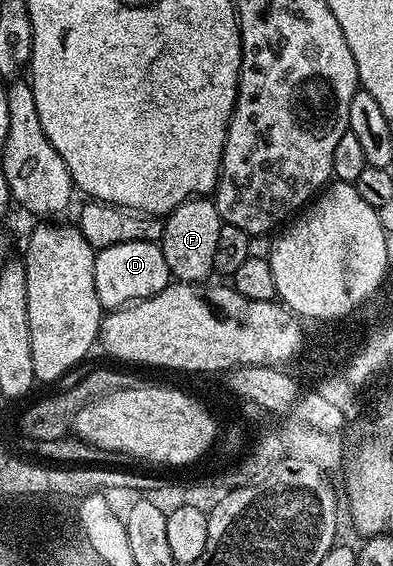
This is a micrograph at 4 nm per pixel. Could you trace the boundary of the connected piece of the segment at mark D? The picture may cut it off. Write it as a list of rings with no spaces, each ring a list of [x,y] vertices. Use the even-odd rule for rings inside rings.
[[[151,240],[119,242],[119,246],[107,246],[95,255],[95,294],[102,309],[123,308],[134,300],[146,300],[170,283],[171,273],[160,243]]]

